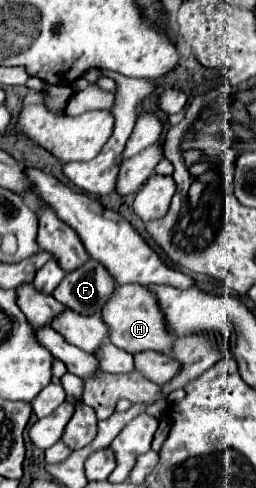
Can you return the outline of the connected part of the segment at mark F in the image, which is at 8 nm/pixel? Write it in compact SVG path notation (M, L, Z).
M91 259L73 273L67 273L53 291L53 297L79 315L101 315L113 289L115 281L109 277L109 271Z

